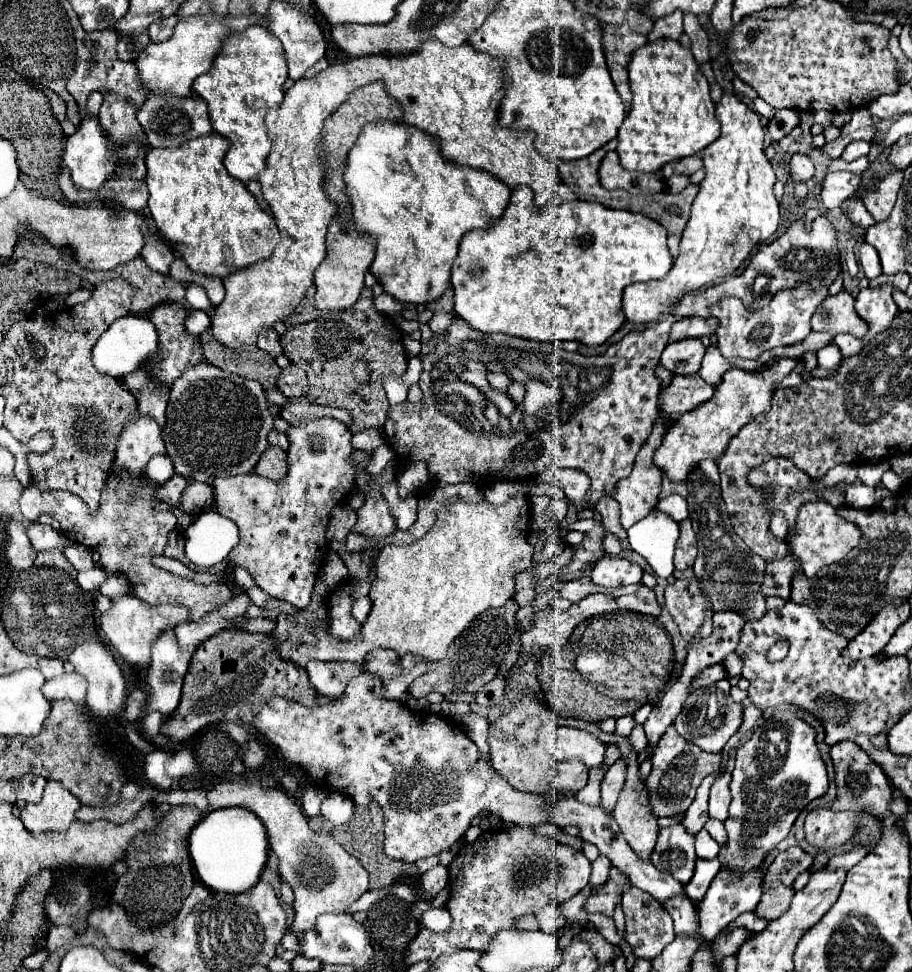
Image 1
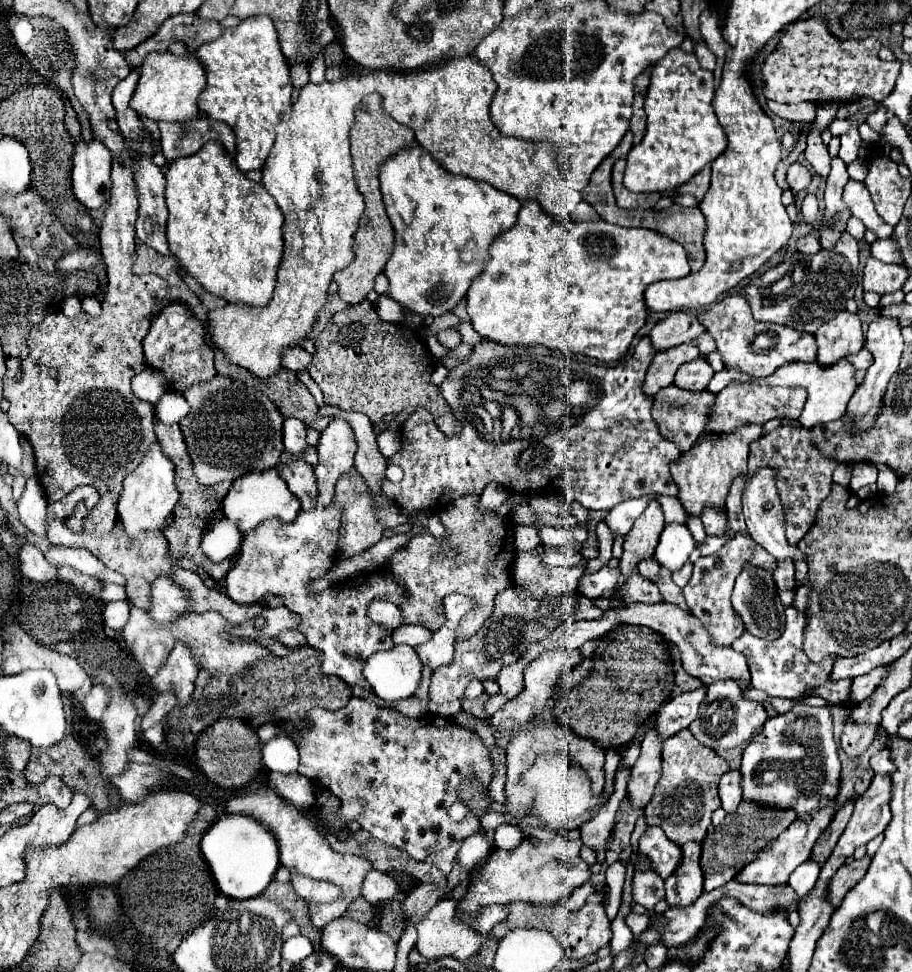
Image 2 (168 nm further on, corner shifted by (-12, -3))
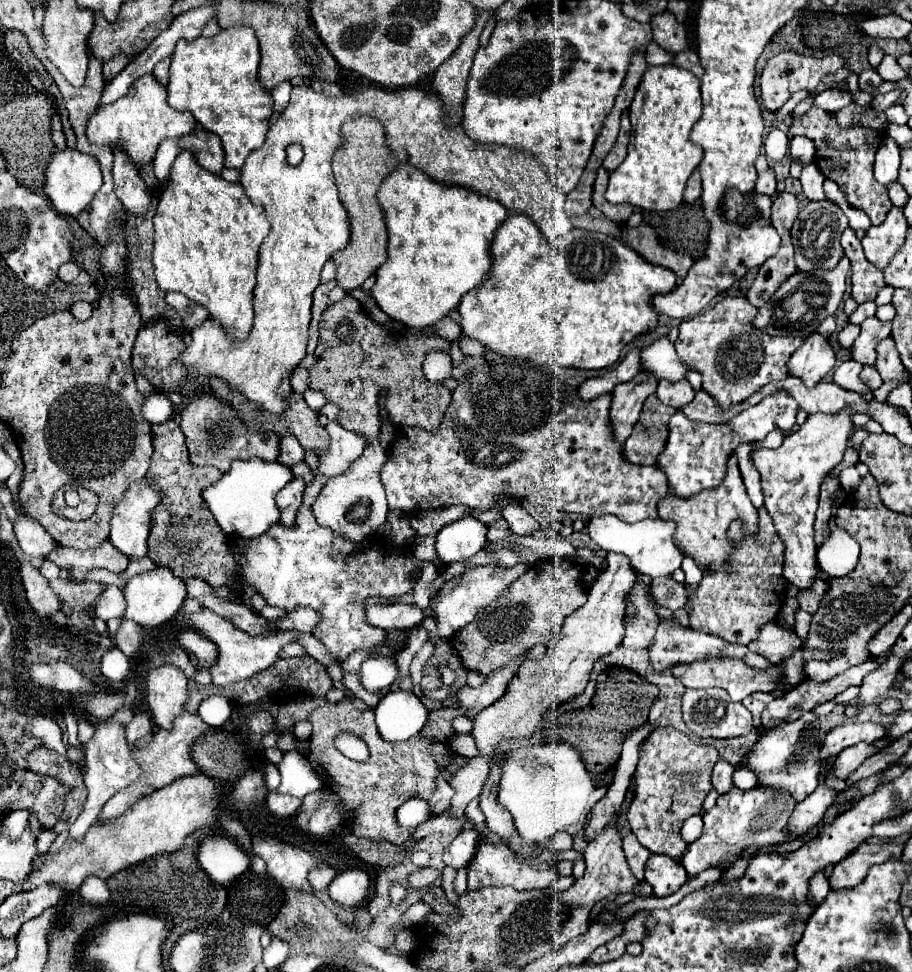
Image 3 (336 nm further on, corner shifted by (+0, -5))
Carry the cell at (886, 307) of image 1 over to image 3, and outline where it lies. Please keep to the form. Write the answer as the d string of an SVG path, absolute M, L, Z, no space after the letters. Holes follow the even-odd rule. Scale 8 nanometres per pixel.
M844 410L836 416L816 418L810 414L808 420L784 436L784 442L776 450L760 448L752 454L752 462L762 478L764 506L770 512L780 538L786 544L786 564L784 578L794 584L798 590L810 590L818 572L816 572L816 544L814 544L814 514L818 508L820 484L828 470L842 462L846 450L848 430L852 428L852 412Z

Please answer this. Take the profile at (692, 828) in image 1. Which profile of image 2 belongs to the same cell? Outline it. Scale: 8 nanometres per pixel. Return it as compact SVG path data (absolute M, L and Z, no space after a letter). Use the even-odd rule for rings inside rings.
M702 842L684 844L684 860L672 878L666 880L666 902L670 908L692 904L702 894L704 874L700 870L700 846Z

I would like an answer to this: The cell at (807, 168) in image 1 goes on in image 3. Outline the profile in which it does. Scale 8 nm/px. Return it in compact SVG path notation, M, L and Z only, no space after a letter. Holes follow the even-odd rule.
M768 168L764 172L758 172L758 180L754 184L754 192L766 194L766 196L776 196L776 176L774 176L772 168Z

